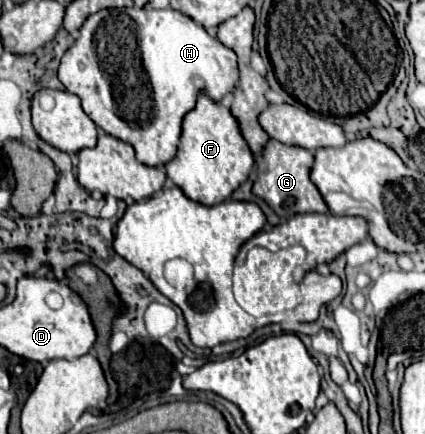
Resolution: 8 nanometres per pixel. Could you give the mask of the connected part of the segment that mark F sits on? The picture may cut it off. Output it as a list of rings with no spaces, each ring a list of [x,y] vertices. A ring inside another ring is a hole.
[[[206,96],[198,98],[198,104],[192,112],[186,114],[184,124],[182,124],[182,136],[180,136],[180,146],[178,152],[174,156],[174,160],[170,160],[166,164],[166,176],[194,202],[200,202],[204,206],[214,206],[220,204],[224,200],[230,198],[230,194],[242,184],[246,182],[246,178],[250,176],[254,168],[254,156],[248,148],[248,144],[244,142],[238,122],[236,118],[232,118],[230,110],[224,104],[216,104]]]

